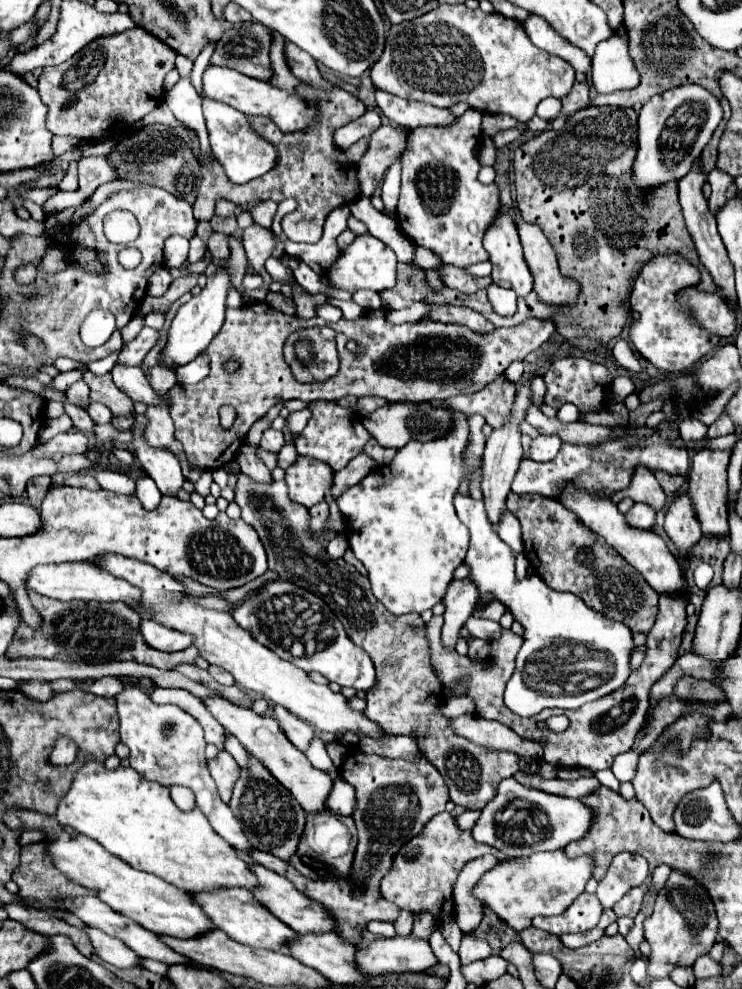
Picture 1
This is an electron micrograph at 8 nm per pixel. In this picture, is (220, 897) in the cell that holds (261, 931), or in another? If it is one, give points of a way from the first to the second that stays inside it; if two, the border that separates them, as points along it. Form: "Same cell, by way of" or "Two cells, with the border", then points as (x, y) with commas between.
Same cell, by way of (239, 916)

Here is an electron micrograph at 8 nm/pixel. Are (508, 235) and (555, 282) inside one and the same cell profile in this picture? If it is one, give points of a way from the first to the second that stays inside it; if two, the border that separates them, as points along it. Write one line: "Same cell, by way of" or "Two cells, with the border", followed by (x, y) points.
Two cells, with the border (517, 225), (520, 242), (523, 246), (523, 255), (526, 264), (528, 265), (529, 271), (532, 273), (533, 276), (532, 292)

